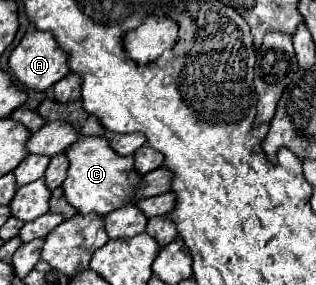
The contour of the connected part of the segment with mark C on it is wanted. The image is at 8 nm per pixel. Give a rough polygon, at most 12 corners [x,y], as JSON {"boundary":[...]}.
{"boundary":[[141,134],[79,136],[61,188],[81,214],[125,206]]}

